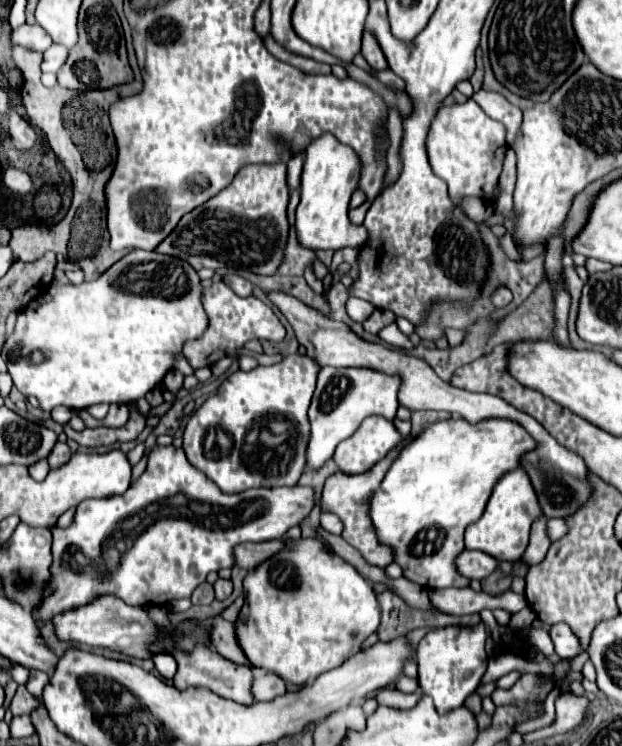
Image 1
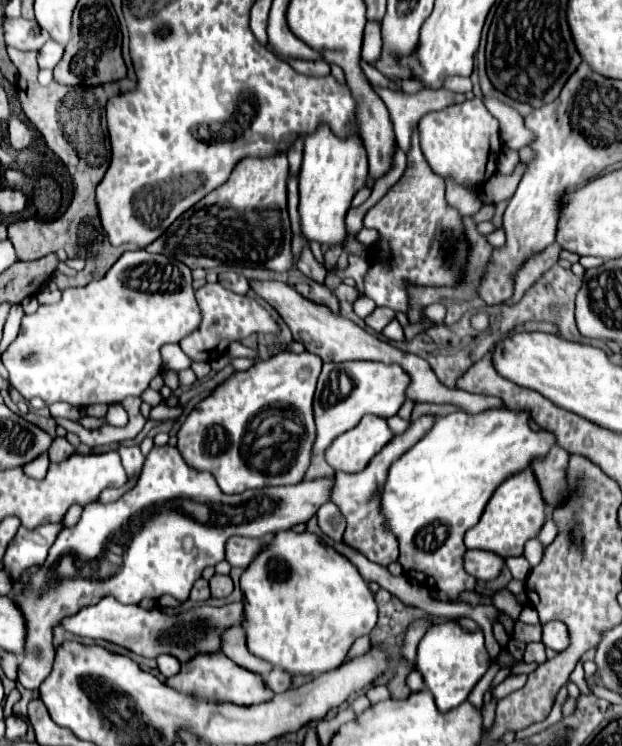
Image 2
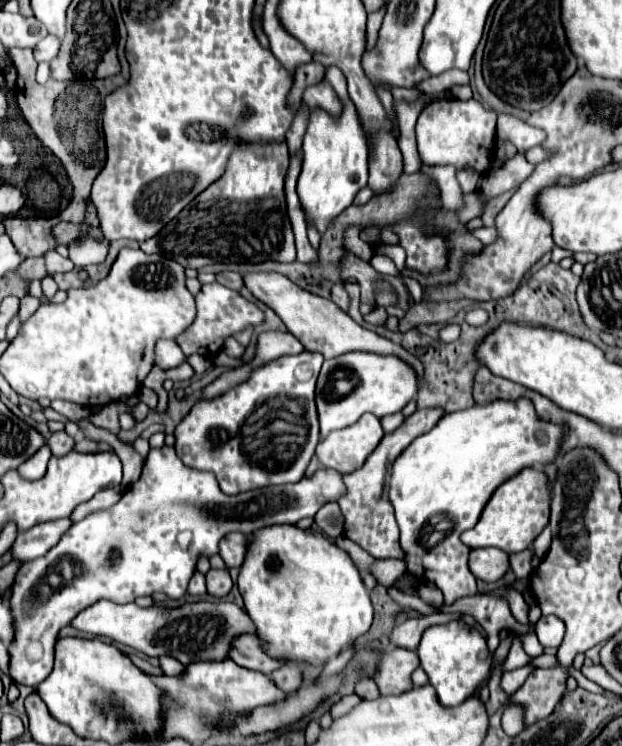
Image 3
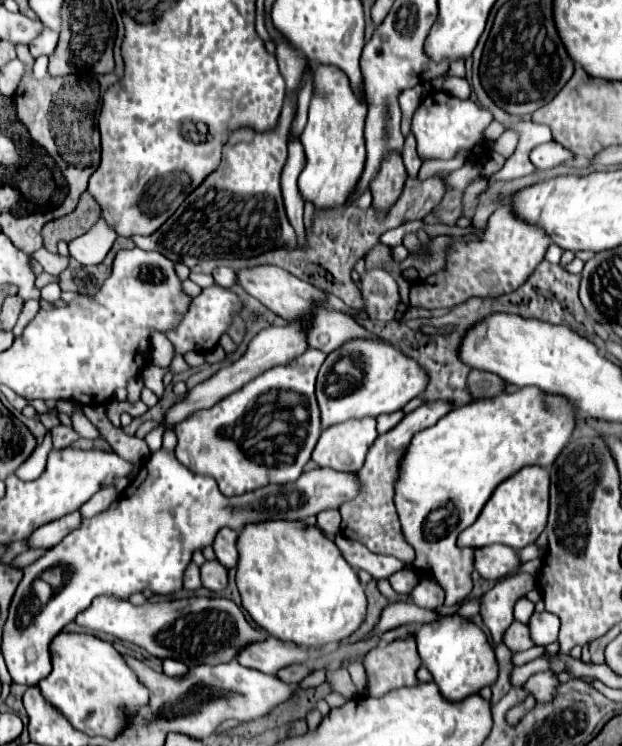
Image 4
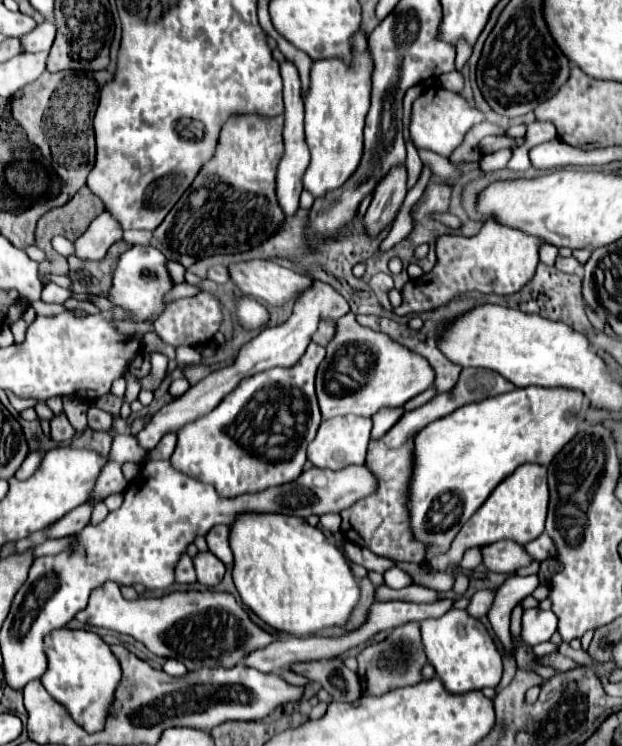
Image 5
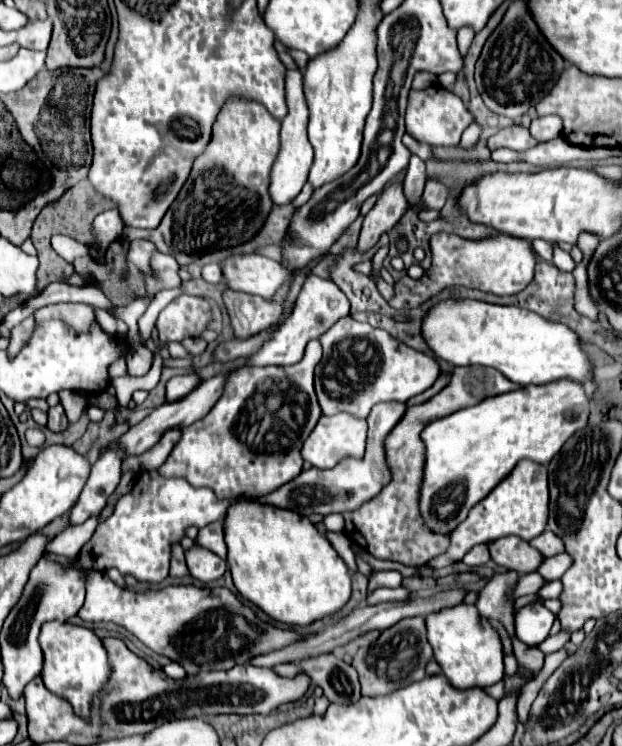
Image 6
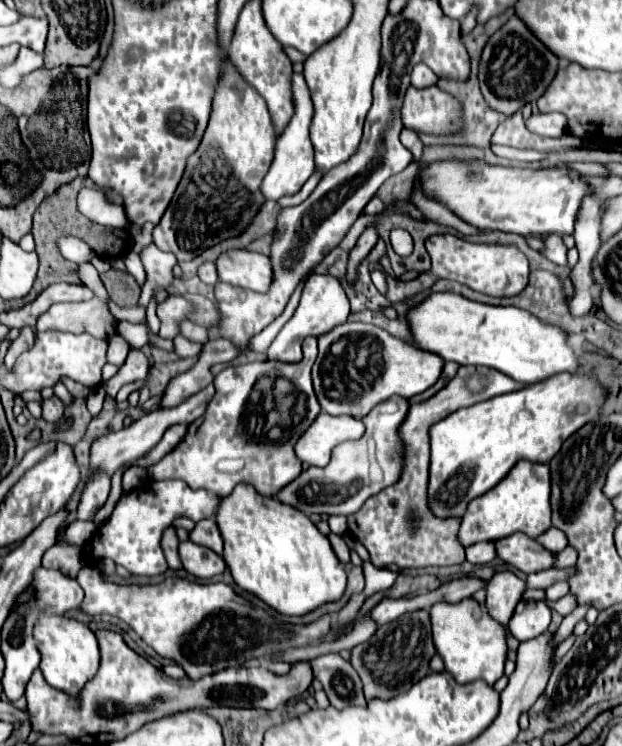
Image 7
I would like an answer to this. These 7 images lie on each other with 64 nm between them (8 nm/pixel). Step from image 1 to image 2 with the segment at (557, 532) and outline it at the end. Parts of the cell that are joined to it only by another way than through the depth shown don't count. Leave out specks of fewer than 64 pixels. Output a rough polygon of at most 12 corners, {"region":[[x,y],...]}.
{"region":[[548,518],[538,540],[546,548],[556,538],[556,524]]}

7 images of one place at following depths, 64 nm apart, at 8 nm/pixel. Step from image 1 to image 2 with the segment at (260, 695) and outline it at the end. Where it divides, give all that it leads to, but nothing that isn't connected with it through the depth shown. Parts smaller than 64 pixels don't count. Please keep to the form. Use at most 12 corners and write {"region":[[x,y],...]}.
{"region":[[274,668],[264,680],[276,694],[292,688],[292,676]]}

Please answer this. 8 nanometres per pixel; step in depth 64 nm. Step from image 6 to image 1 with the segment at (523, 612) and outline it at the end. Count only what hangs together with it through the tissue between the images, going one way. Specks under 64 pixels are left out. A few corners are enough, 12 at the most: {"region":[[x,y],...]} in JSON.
{"region":[[566,624],[550,626],[554,652],[574,658],[582,652],[578,638]]}

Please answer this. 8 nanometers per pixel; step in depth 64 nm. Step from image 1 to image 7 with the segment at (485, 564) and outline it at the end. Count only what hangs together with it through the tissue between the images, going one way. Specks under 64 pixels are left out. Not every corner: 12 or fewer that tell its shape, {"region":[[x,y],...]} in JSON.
{"region":[[522,532],[496,540],[504,562],[526,574],[556,562],[538,540]]}

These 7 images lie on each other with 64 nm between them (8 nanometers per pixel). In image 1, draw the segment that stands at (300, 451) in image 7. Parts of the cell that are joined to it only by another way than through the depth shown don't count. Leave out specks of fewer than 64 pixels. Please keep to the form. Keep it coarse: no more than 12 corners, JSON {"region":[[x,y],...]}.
{"region":[[382,416],[336,446],[332,460],[346,474],[362,474],[402,436]]}

